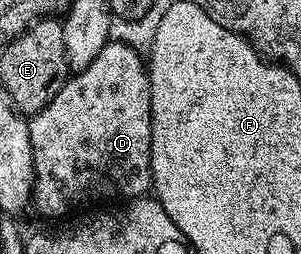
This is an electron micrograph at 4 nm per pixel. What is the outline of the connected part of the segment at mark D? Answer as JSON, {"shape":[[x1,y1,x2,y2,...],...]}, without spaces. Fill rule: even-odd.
{"shape":[[108,41,104,45,104,49,100,49,100,53,96,53,96,57,90,65,84,70,71,74,65,85,60,89,60,93,56,93,56,97,52,97,52,101,48,101,48,105,44,105,44,109,40,109,34,115,29,116,31,135,31,151,34,158,34,181,32,194,32,207,39,211,42,215,51,215,52,218,58,219,61,215,66,215,69,211,74,211,77,207,82,207,85,203,102,203,105,199,122,199,118,201,129,201,132,199,143,198,151,190,150,181,150,72,147,64,140,56,139,50,129,47,123,43,115,43]]}

